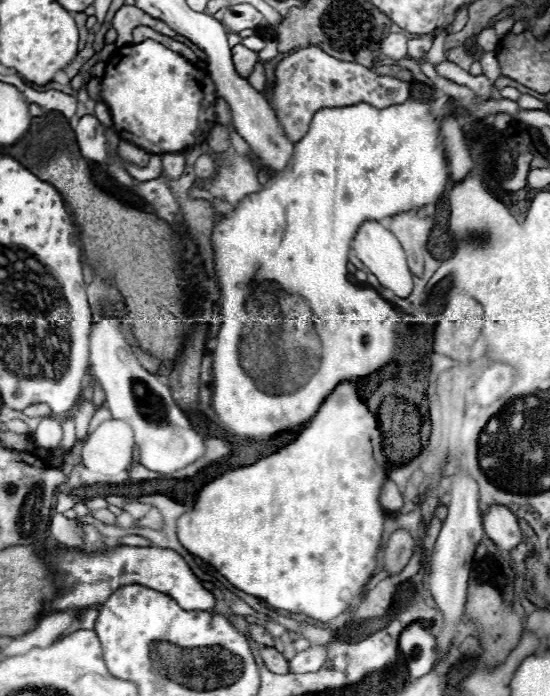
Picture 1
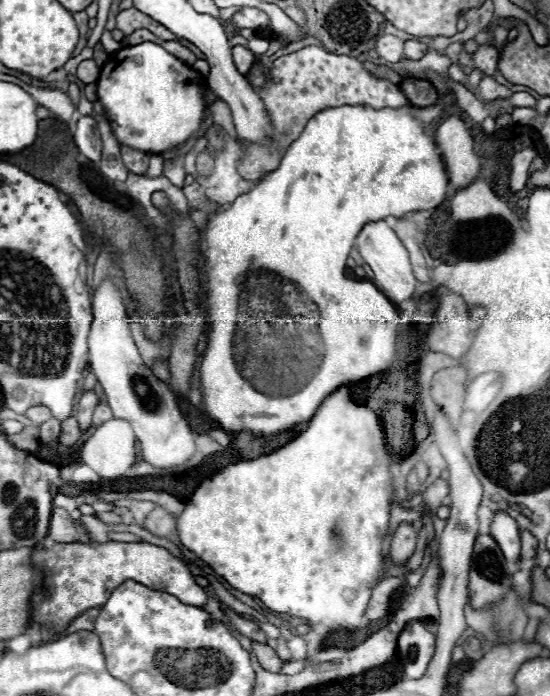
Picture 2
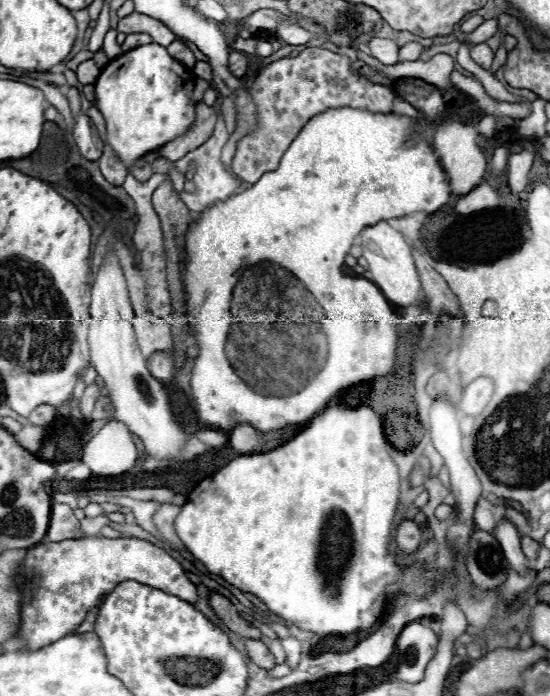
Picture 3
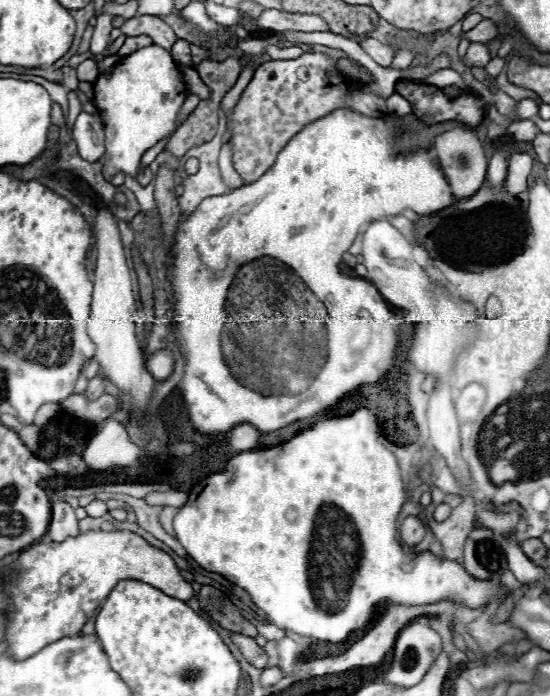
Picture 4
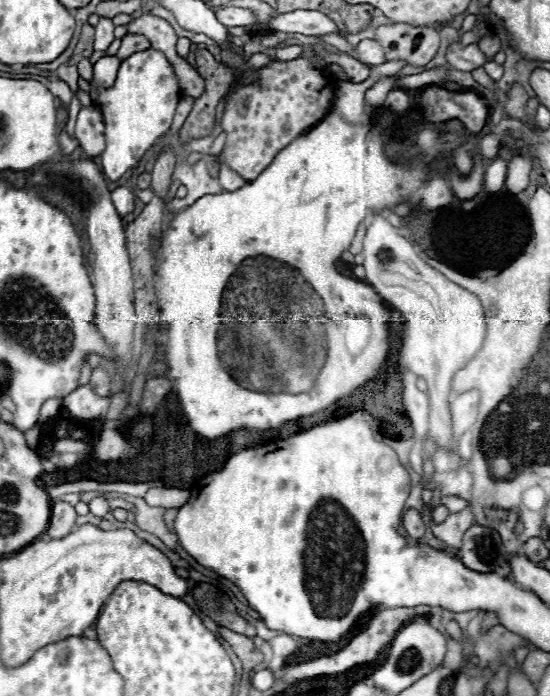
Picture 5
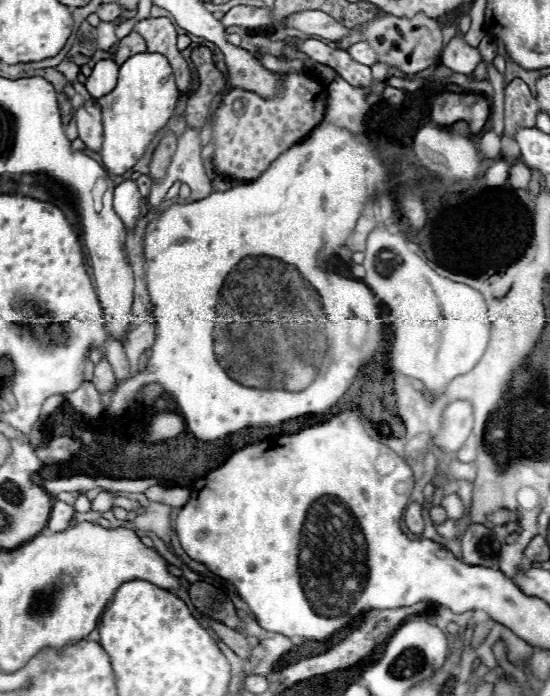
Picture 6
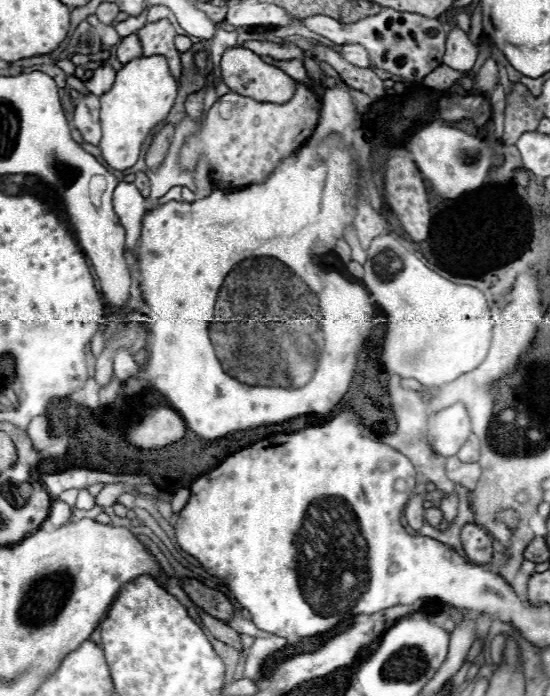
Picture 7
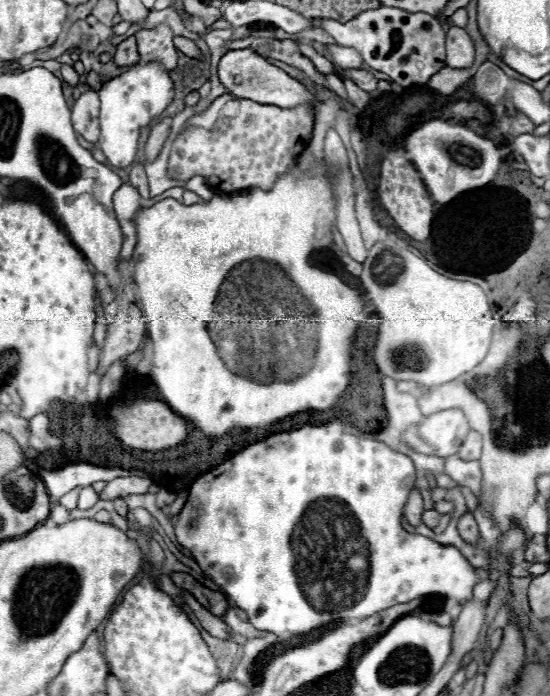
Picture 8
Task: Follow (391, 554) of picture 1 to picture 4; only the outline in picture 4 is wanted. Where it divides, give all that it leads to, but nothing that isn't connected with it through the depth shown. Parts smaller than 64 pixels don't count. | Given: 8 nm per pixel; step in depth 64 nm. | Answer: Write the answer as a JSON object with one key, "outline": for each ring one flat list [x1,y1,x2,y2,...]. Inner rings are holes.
{"outline":[[406,516,406,520,402,522,400,526,400,532,402,532,402,542,408,544,408,546,416,546,424,534,426,534,426,528,424,524,420,522,418,516]]}

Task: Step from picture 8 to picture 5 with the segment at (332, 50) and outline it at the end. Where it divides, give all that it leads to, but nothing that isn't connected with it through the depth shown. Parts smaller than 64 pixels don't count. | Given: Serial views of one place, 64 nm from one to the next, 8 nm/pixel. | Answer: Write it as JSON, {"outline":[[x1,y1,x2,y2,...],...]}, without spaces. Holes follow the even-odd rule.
{"outline":[[362,40,360,44,356,44,356,54,358,54,360,62,372,64,372,66,386,62,384,60,384,50,374,40]]}

